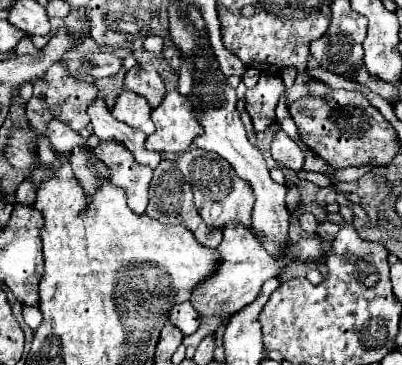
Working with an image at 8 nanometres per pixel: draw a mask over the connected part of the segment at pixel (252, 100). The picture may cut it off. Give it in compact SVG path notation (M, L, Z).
M262 73L254 89L246 91L246 111L254 121L256 131L264 131L274 123L274 107L284 93L284 85L278 73Z

